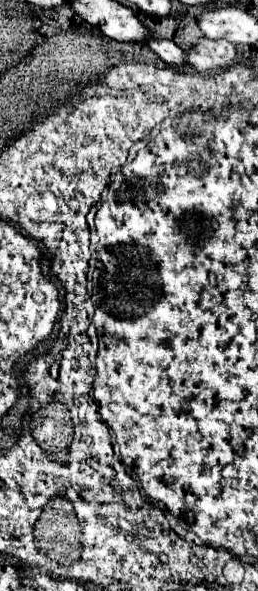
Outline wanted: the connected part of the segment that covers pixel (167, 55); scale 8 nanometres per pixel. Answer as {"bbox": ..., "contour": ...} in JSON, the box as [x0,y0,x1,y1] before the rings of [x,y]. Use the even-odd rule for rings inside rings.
{"bbox":[146,37,186,67],"contour":[[[150,37],[150,39],[146,39],[146,45],[170,67],[180,67],[186,61],[186,53],[170,39]]]}

